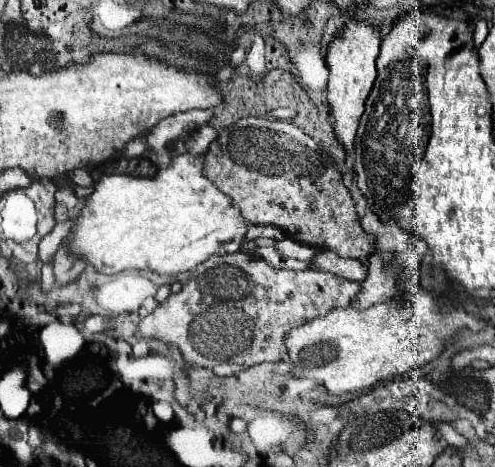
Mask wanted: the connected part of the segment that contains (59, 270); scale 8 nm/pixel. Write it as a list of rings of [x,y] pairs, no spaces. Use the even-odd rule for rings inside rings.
[[[60,244],[56,256],[54,256],[54,282],[58,286],[66,286],[70,282],[74,282],[82,272],[84,272],[86,264],[80,260],[72,260],[68,258],[64,244]]]

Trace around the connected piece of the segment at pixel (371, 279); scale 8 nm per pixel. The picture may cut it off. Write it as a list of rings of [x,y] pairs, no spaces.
[[[380,254],[380,256],[370,256],[368,258],[368,276],[360,282],[360,292],[352,298],[350,308],[356,310],[366,310],[376,304],[390,302],[398,292],[396,292],[396,270],[384,270],[382,260],[388,260],[390,254]]]

